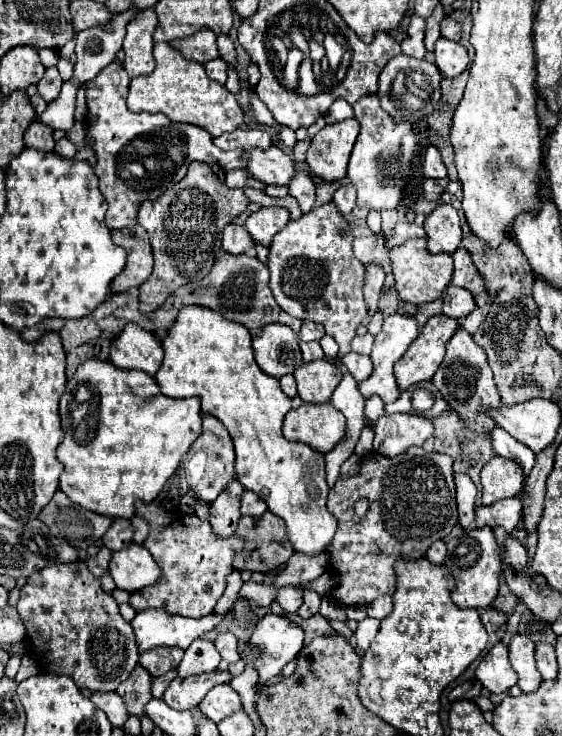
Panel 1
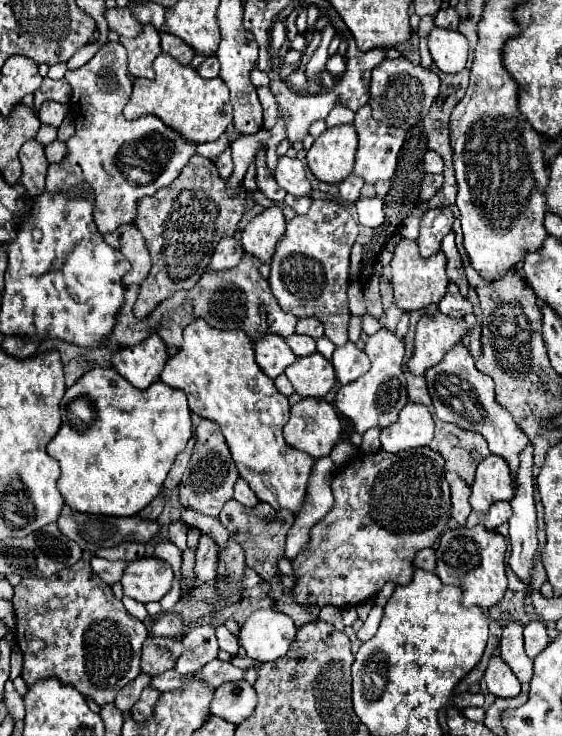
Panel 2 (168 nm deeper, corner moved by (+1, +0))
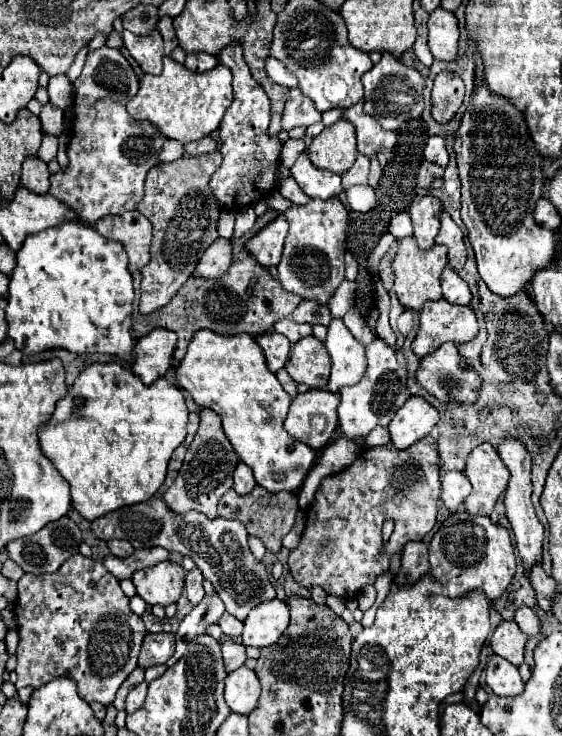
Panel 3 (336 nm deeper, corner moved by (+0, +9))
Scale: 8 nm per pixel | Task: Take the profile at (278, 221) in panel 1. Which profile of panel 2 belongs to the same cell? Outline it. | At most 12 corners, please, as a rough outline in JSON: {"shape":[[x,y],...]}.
{"shape":[[281,207],[255,215],[243,229],[247,253],[269,263],[285,233]]}

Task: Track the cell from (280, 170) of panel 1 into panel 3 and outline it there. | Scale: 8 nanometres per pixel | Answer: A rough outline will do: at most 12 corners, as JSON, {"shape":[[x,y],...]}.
{"shape":[[300,154],[290,174],[310,198],[342,192],[340,176]]}

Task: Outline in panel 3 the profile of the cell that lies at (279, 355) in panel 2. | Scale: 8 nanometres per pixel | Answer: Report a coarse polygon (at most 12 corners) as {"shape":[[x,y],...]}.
{"shape":[[266,332],[256,342],[272,372],[284,368],[290,342],[278,332]]}

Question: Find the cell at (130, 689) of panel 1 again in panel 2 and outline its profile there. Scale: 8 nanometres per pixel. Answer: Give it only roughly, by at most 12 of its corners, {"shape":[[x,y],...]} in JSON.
{"shape":[[139,673],[115,699],[117,709],[129,711],[149,687],[151,675]]}

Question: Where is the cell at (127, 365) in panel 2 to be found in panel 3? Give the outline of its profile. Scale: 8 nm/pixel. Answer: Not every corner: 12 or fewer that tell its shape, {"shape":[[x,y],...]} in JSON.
{"shape":[[166,328],[140,338],[132,372],[152,384],[170,370],[176,334]]}

